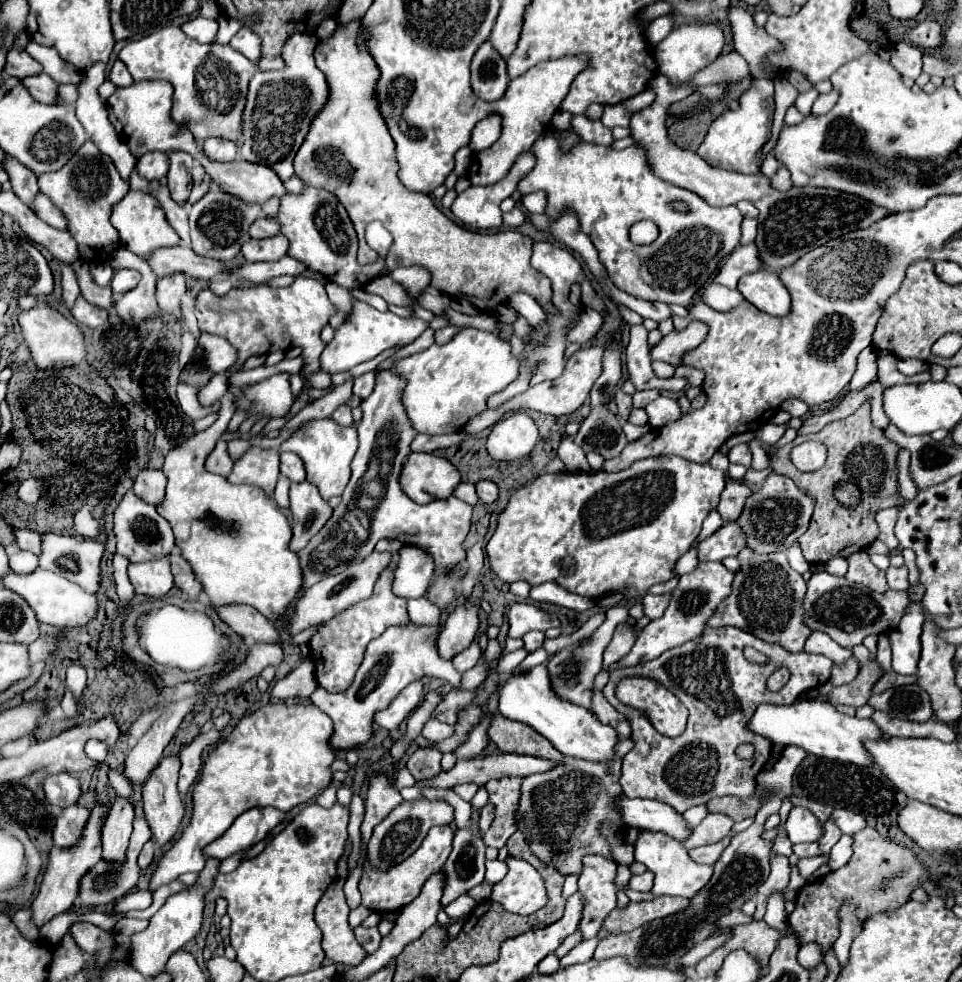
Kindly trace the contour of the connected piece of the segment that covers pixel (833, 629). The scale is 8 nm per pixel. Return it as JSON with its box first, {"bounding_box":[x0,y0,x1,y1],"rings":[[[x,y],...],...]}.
{"bounding_box":[806,572,910,648],"rings":[[[816,572],[808,580],[806,592],[806,624],[812,630],[826,632],[842,648],[854,648],[870,634],[882,634],[898,628],[904,608],[910,604],[908,592],[886,590],[884,594],[872,592],[864,586],[858,586],[846,578],[836,578],[828,572]]]}

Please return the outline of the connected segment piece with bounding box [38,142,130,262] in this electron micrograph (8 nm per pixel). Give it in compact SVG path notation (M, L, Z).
M86 142L82 150L78 150L78 156L74 156L62 170L38 176L38 186L68 220L68 232L76 240L82 260L98 262L100 252L112 254L120 248L120 236L110 224L110 212L130 188L118 178L118 170L114 170L110 158L100 154L92 142Z

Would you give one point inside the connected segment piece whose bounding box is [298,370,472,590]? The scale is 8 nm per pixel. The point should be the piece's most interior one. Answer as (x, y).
(373, 506)

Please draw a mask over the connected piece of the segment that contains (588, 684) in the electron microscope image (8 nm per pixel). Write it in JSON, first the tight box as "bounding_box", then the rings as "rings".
{"bounding_box":[546,606,628,708],"rings":[[[612,606],[608,612],[606,612],[606,620],[602,622],[602,626],[598,626],[592,636],[588,636],[586,640],[582,640],[578,646],[574,648],[564,648],[560,652],[556,652],[546,668],[550,672],[550,684],[552,684],[552,690],[562,698],[562,700],[568,700],[572,704],[578,704],[582,708],[590,708],[592,704],[592,694],[594,694],[594,678],[596,674],[602,670],[602,654],[604,654],[604,648],[608,646],[608,642],[612,640],[612,634],[616,630],[618,624],[626,622],[628,620],[628,608],[626,606]]]}

